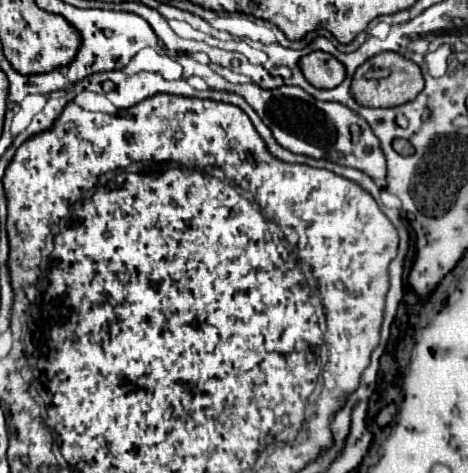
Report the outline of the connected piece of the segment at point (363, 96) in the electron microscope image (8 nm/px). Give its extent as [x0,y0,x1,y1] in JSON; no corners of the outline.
[351,52,423,108]

